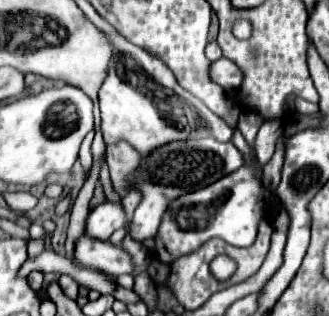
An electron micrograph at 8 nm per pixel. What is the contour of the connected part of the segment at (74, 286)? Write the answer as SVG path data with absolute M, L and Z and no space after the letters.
M61 275L59 278L59 285L64 294L71 299L76 299L79 293L79 284L68 275Z

